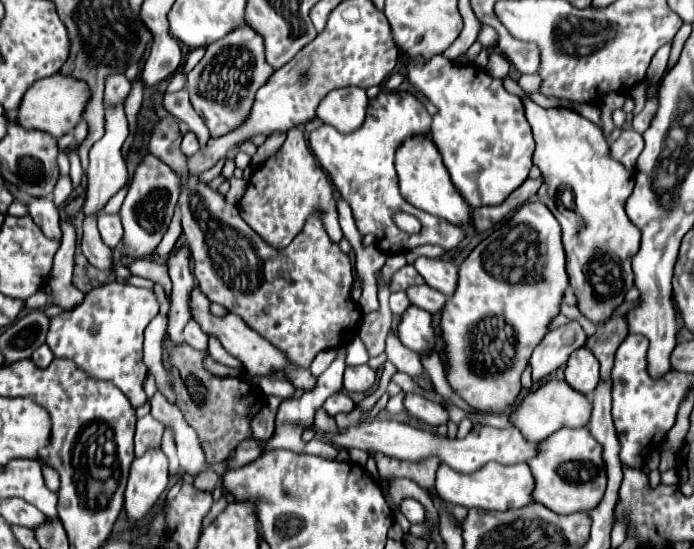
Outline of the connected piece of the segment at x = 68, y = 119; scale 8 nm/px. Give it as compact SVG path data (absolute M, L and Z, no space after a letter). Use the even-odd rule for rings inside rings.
M59 73L51 77L43 77L35 81L35 85L31 85L31 89L27 89L27 93L23 95L23 101L19 103L19 109L17 109L17 123L23 129L45 131L59 139L61 135L73 131L73 127L79 123L87 99L89 99L89 89L83 81L63 77Z

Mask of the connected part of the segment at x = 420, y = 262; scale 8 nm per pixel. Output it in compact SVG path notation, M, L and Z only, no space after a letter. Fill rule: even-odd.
M417 259L413 267L427 281L429 287L443 291L447 297L457 289L457 267L445 259Z

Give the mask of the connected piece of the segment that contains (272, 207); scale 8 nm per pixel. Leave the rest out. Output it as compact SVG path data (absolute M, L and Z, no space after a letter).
M301 127L289 129L281 149L251 175L247 191L239 201L239 213L255 233L259 233L271 247L277 249L287 247L301 233L307 217L315 213L321 215L323 227L333 243L339 243L343 235L337 221L333 185L311 155Z

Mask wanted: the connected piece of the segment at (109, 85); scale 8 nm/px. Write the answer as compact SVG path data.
M115 73L109 75L105 81L105 97L103 97L103 105L105 107L115 107L115 105L125 105L125 99L131 91L131 83L127 81L127 77L123 73Z

